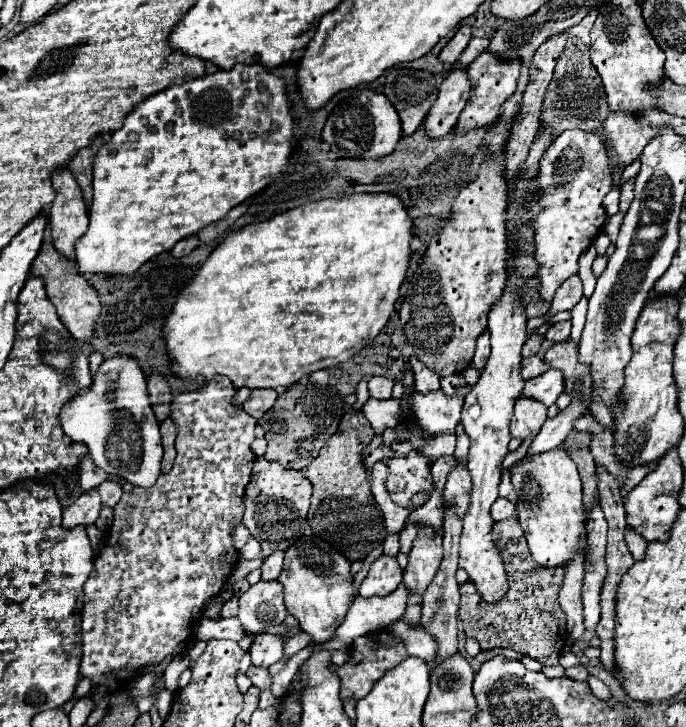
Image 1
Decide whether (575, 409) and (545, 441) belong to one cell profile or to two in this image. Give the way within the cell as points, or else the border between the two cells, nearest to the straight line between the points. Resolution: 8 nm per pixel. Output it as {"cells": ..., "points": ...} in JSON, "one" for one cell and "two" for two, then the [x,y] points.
{"cells":"one","points":[[547,442]]}

